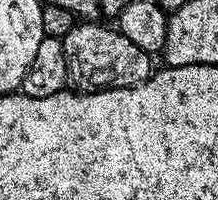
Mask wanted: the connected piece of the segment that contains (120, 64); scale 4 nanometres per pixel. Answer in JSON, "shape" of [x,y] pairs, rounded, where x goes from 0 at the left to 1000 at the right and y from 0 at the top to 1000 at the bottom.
{"shape":[[[367,105],[289,185],[317,400],[353,440],[408,455],[651,425],[702,365],[702,280],[633,245],[633,225],[528,130],[472,135],[468,120],[459,105]]]}

